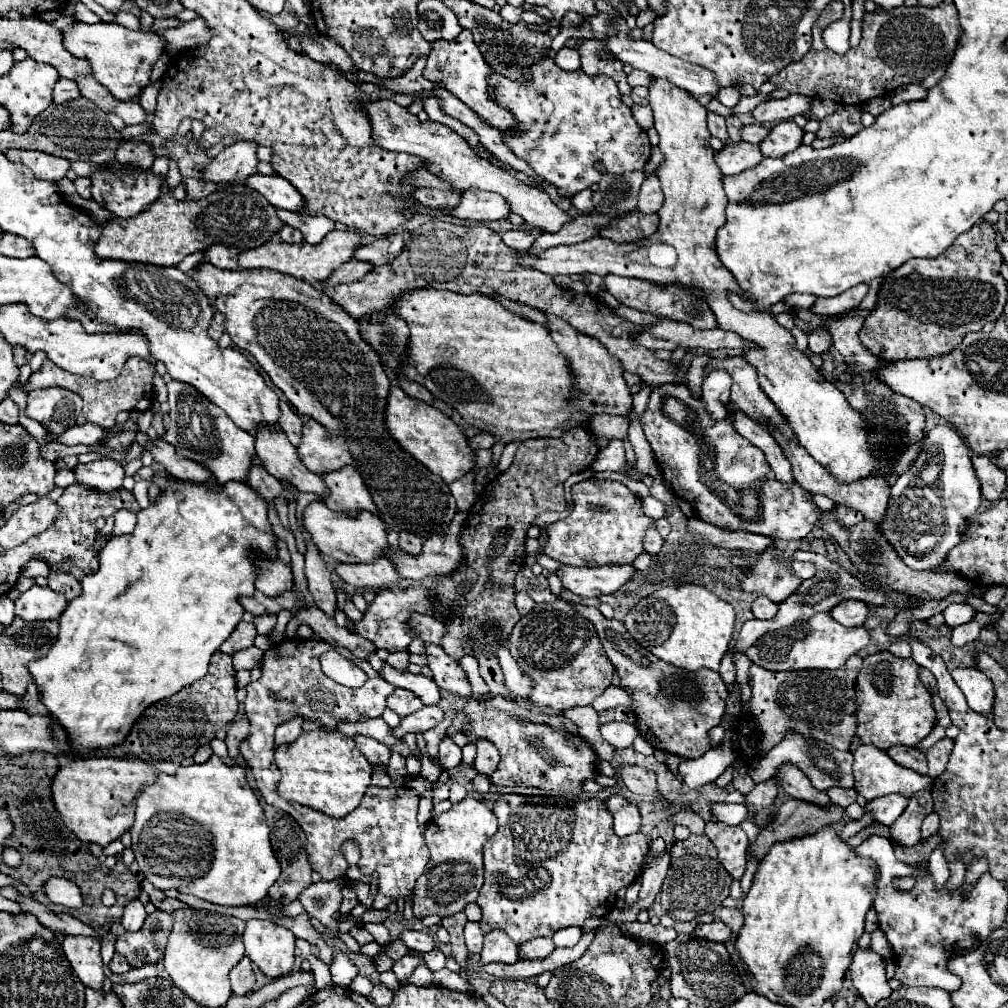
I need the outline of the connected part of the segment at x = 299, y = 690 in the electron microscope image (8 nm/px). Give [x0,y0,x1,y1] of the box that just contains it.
[241,639,395,775]

